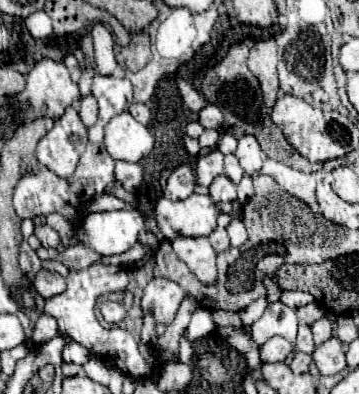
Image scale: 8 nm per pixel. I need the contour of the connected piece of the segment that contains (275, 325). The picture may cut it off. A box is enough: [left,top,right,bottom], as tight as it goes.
[249,302,297,346]

